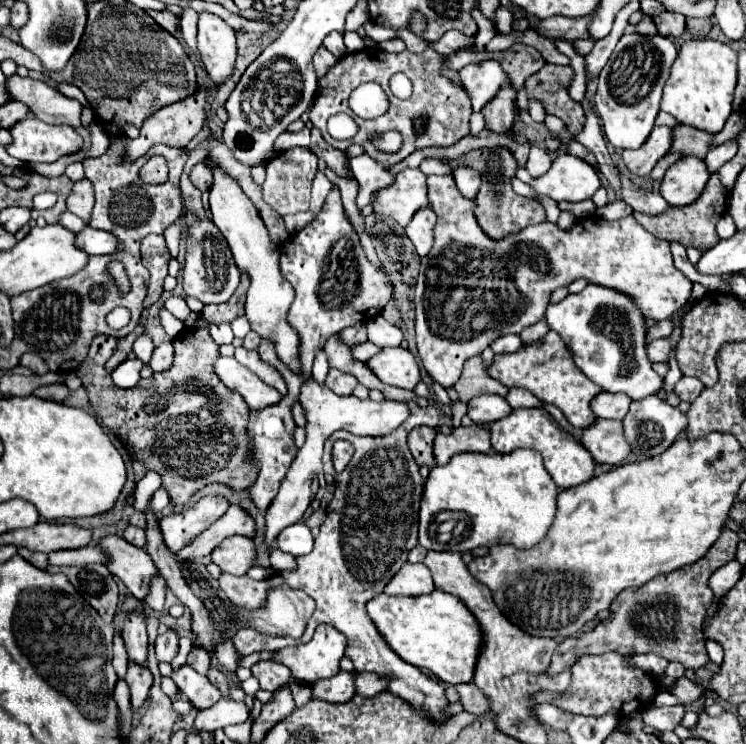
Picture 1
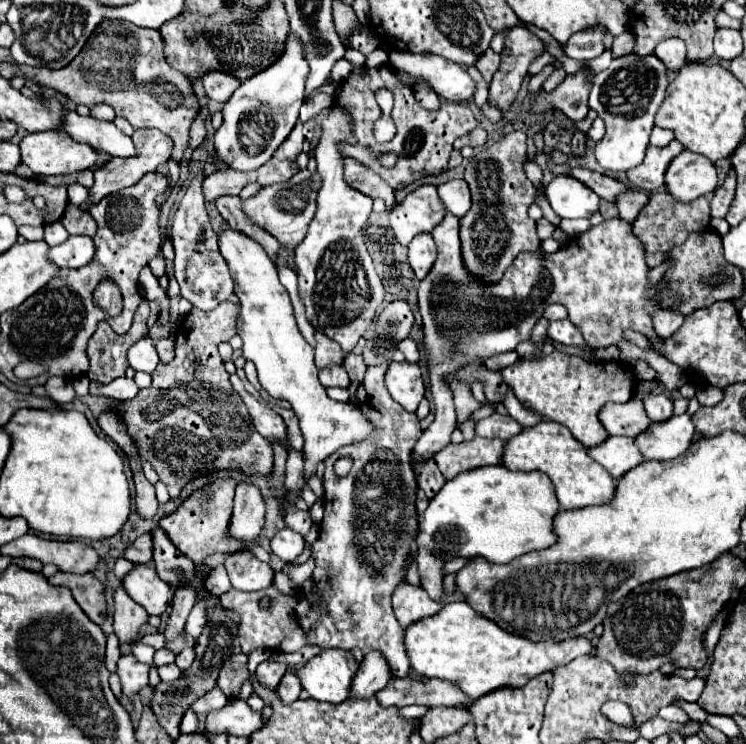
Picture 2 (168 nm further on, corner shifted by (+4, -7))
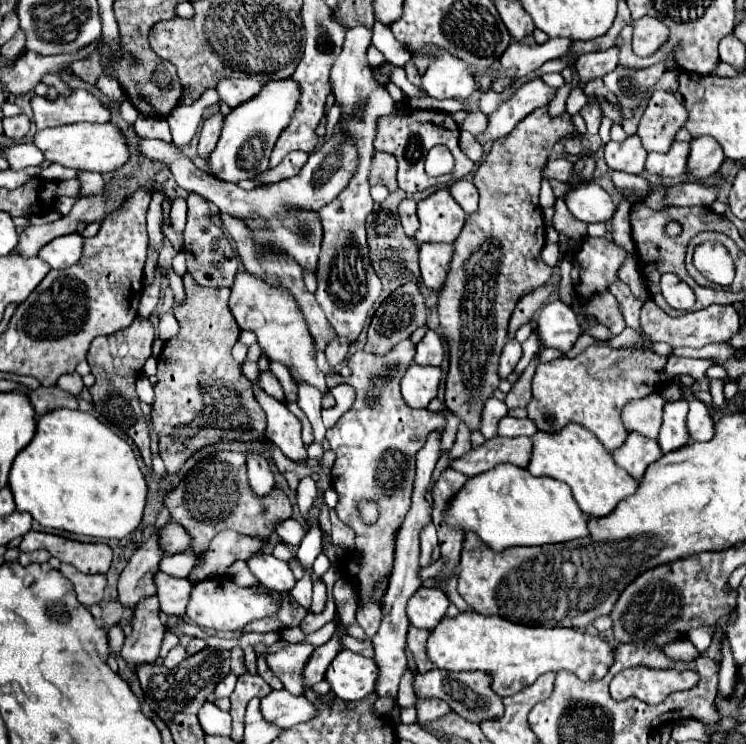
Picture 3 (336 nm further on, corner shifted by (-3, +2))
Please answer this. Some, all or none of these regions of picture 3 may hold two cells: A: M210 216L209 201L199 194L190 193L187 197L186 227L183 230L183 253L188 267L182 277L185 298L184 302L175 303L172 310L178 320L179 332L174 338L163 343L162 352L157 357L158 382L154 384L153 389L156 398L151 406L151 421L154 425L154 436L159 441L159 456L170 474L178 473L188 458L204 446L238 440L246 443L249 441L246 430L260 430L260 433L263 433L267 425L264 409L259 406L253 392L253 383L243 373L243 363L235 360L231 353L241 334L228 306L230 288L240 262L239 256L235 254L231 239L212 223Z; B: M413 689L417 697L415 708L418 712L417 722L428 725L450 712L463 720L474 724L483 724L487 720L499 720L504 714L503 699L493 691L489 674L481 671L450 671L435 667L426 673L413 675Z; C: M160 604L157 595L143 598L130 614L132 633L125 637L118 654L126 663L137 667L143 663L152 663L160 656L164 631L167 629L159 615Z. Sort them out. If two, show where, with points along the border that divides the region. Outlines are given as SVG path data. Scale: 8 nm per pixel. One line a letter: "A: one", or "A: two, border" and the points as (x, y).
A: two, border (187, 270), (192, 278), (201, 286), (227, 287), (229, 289)
B: two, border (417, 697), (441, 699), (452, 711)
C: one

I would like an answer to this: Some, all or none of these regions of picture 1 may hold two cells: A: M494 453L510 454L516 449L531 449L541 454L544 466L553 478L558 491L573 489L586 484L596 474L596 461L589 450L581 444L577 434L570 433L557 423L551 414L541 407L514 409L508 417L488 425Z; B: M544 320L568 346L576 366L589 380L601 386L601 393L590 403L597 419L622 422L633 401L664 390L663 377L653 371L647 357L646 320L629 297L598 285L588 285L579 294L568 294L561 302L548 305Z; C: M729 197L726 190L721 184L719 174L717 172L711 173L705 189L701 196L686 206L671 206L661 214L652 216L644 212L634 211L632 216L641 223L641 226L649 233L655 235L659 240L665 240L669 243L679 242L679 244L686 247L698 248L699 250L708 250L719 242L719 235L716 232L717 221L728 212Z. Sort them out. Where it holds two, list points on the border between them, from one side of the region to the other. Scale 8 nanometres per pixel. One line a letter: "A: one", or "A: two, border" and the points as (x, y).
A: one
B: two, border (602, 391), (626, 393), (634, 400)
C: one

